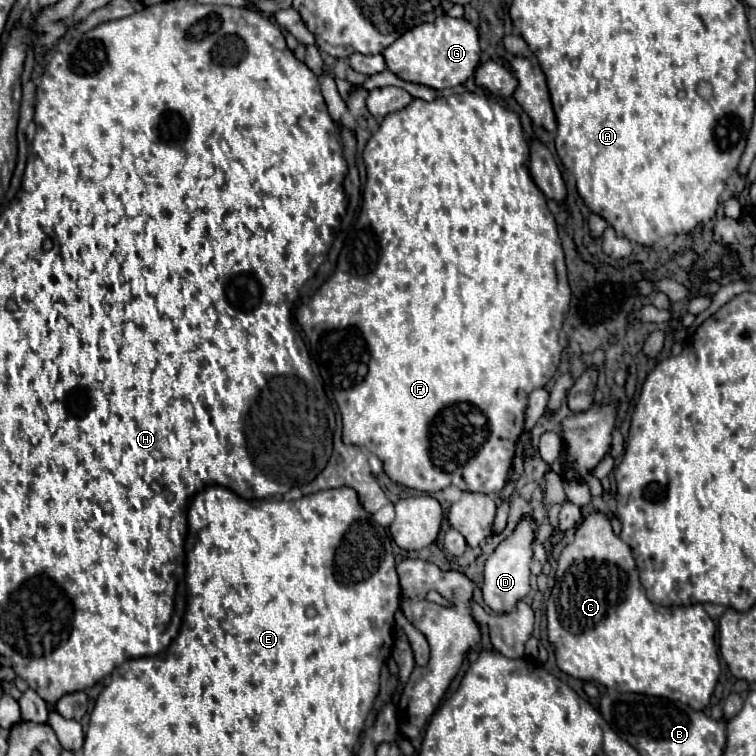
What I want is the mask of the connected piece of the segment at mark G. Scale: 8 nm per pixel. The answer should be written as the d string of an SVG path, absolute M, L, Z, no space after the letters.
M442 15L434 23L422 23L406 31L406 35L398 37L390 47L386 47L386 51L382 51L382 55L386 59L386 67L396 77L442 91L464 83L476 71L480 63L480 45L476 29L466 19Z

